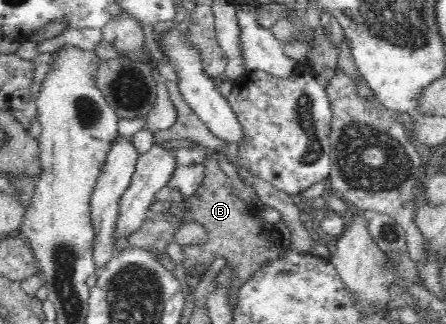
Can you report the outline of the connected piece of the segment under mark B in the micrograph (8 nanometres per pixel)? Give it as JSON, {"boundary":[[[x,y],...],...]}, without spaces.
{"boundary":[[[217,154],[208,156],[203,161],[205,167],[205,177],[199,189],[193,193],[193,196],[185,199],[183,207],[187,209],[189,217],[196,223],[204,226],[208,234],[208,241],[202,245],[183,245],[184,254],[183,265],[186,270],[203,265],[207,270],[212,261],[218,257],[226,259],[226,266],[231,269],[230,283],[228,288],[229,304],[232,308],[238,301],[238,291],[254,273],[266,263],[274,261],[276,257],[282,257],[283,252],[278,249],[276,244],[272,244],[270,235],[266,237],[264,233],[270,231],[270,224],[254,214],[256,208],[248,206],[234,194],[234,187],[228,183],[228,175],[218,164]]]}

